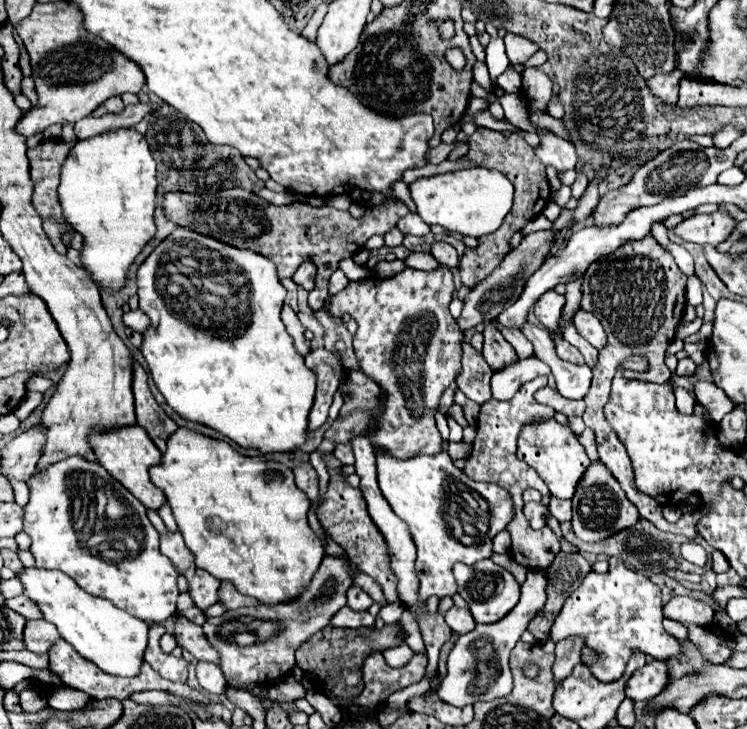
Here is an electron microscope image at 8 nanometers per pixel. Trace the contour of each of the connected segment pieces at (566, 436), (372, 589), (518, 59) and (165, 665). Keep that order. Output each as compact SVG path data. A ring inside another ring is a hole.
M548 419L538 425L526 425L518 439L518 457L528 463L544 479L550 493L560 499L572 499L576 483L580 483L580 475L584 475L590 465L590 459L578 437L556 419Z
M358 573L356 575L356 579L354 579L354 583L356 585L360 585L374 601L378 601L378 603L382 603L382 605L386 605L386 599L384 599L384 593L382 593L382 587L372 579L372 577L368 577L366 573Z
M506 33L506 55L512 65L524 65L534 55L534 43L522 35Z
M160 623L150 625L150 643L146 649L146 663L150 663L152 669L156 669L166 679L176 679L176 669L181 669L181 682L186 683L188 678L186 661L172 654L164 653L160 647L160 637L164 633L166 633L164 625Z

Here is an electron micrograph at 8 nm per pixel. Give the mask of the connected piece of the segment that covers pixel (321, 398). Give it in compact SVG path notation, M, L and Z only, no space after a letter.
M326 347L312 349L304 357L304 361L318 377L316 399L310 411L310 431L314 431L328 419L328 409L332 405L332 397L336 389L340 387L340 375L344 371L344 365L340 355L334 351L328 351Z

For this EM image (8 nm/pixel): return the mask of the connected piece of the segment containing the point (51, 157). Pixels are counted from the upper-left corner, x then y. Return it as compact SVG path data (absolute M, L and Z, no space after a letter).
M60 137L40 141L34 149L28 149L30 159L30 175L34 181L34 197L32 203L42 219L54 217L62 219L62 209L58 203L58 183L60 169L64 159L68 157L70 145Z

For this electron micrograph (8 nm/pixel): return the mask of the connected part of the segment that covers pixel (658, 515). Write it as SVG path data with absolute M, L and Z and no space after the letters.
M646 237L642 241L632 241L626 243L624 247L616 249L616 253L598 259L592 263L582 279L582 303L580 307L584 311L594 313L600 317L600 323L608 335L606 347L598 355L598 363L592 369L594 379L590 393L584 397L586 401L586 411L584 411L584 423L590 427L596 435L596 445L598 445L598 455L600 461L608 467L608 471L616 477L620 487L624 489L626 497L630 499L632 505L636 505L640 517L648 519L654 523L660 531L676 533L676 535L686 535L694 539L698 535L696 523L700 521L702 513L686 513L680 517L678 523L668 523L662 517L662 507L648 495L642 495L636 491L634 485L634 475L632 475L632 465L626 455L624 445L620 443L616 431L608 425L604 419L604 405L610 395L610 383L612 377L618 369L618 365L630 357L630 355L646 355L650 361L650 371L648 373L634 373L634 371L624 371L626 379L640 379L640 381L650 381L650 383L666 383L672 377L672 371L664 363L666 349L670 341L674 339L676 327L682 321L684 307L686 307L686 275L678 269L674 257L664 251L654 237Z

